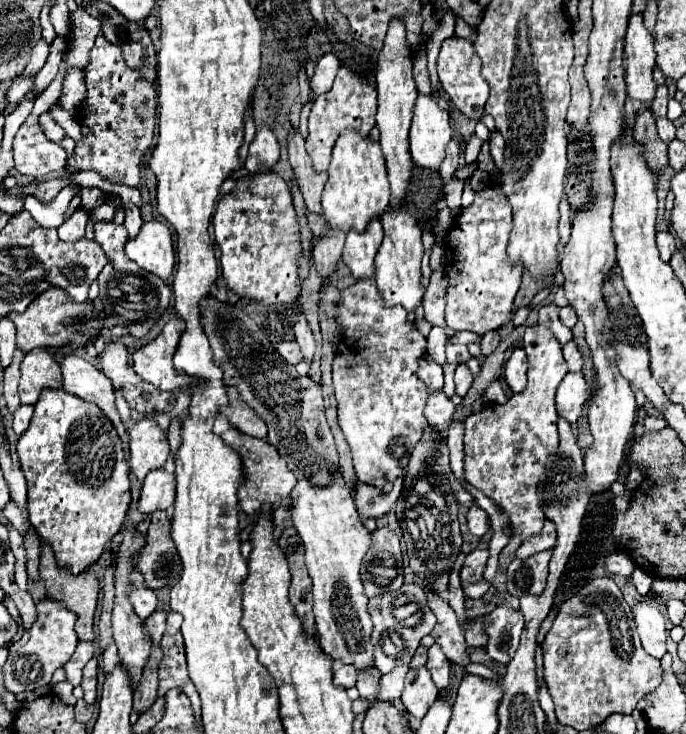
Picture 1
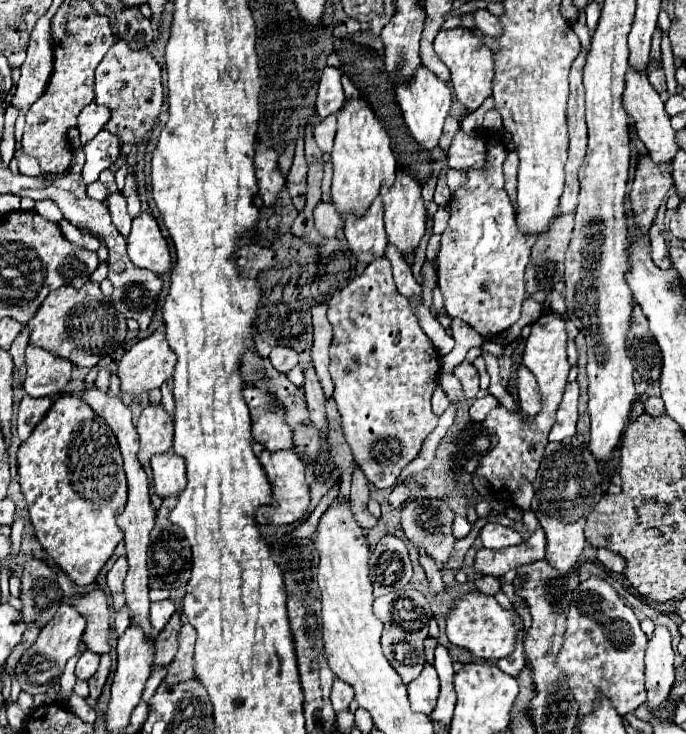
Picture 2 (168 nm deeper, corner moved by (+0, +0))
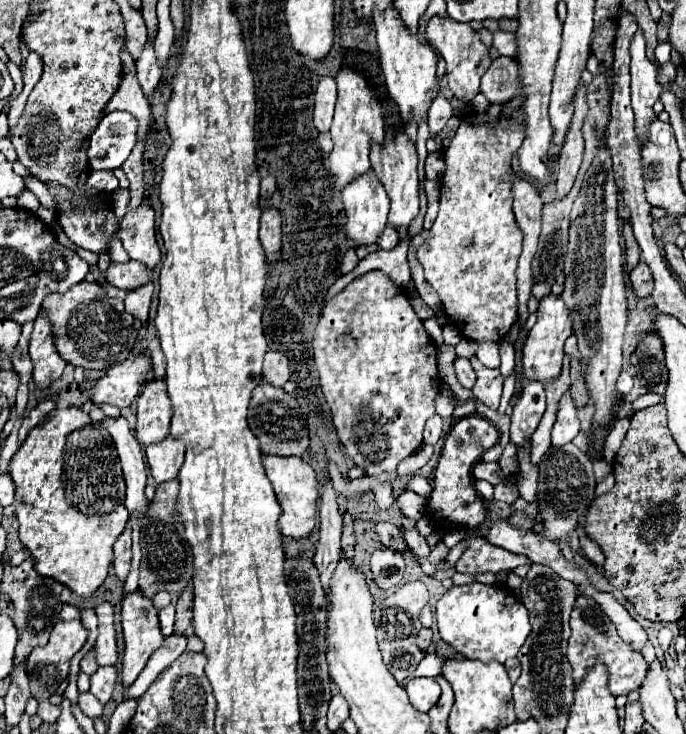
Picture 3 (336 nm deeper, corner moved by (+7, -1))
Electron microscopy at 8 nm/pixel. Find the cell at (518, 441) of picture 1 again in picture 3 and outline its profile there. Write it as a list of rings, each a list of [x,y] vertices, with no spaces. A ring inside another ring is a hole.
[[[546,295],[544,299],[540,299],[540,307],[536,311],[538,321],[536,325],[530,329],[528,339],[524,343],[524,377],[530,379],[538,379],[542,383],[554,379],[560,375],[562,369],[562,357],[564,357],[564,341],[574,333],[572,329],[572,317],[570,317],[570,309],[566,307],[566,303],[556,297],[556,295]]]

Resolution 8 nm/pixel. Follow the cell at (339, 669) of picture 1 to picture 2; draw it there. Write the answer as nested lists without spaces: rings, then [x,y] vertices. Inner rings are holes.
[[[335,678],[333,688],[331,688],[331,702],[333,702],[335,712],[339,712],[343,708],[349,708],[351,700],[353,700],[353,686],[343,682],[341,678]]]

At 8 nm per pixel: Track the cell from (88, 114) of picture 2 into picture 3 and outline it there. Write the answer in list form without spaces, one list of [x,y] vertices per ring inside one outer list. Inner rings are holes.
[[[124,51],[122,53],[124,57],[124,79],[114,95],[114,99],[110,101],[110,107],[106,113],[114,111],[114,109],[122,109],[122,111],[130,111],[138,121],[140,121],[140,127],[142,127],[142,133],[144,129],[148,127],[148,119],[150,119],[150,105],[138,85],[138,79],[136,79],[136,61]]]

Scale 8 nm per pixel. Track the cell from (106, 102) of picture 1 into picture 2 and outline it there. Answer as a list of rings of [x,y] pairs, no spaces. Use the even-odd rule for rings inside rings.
[[[117,40],[95,70],[95,104],[107,106],[111,110],[105,130],[119,136],[121,144],[137,146],[143,142],[143,138],[155,126],[163,104],[161,70],[153,56],[145,48],[135,52],[125,42]]]

